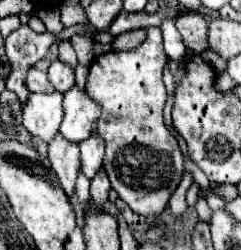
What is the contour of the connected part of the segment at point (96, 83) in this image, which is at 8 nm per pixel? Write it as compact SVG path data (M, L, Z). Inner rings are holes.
M147 28L147 38L133 50L127 52L107 52L97 56L91 62L85 92L95 100L103 114L97 120L95 132L105 140L105 158L103 170L109 176L111 188L119 198L139 216L153 216L163 212L171 192L177 188L183 176L183 154L177 146L177 140L163 124L163 106L167 100L167 90L163 84L163 68L167 64L167 54L163 50L163 36L159 28Z

